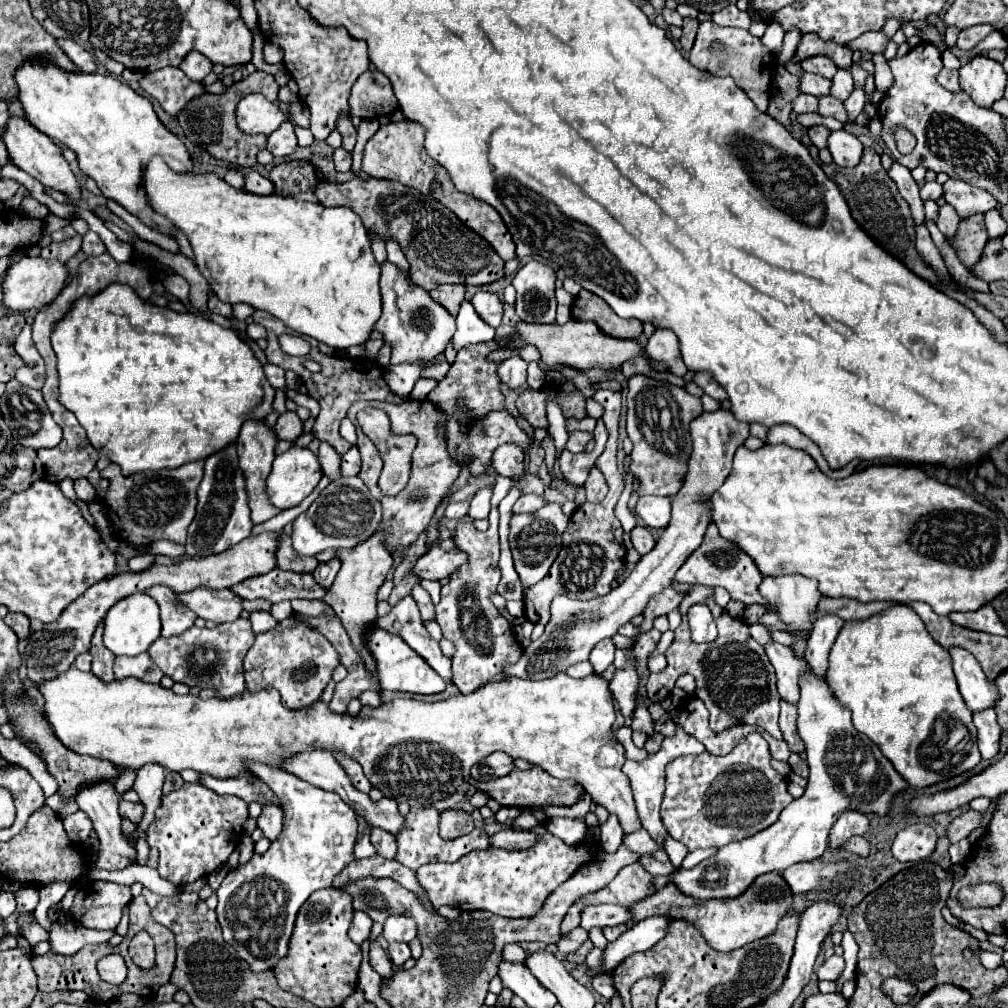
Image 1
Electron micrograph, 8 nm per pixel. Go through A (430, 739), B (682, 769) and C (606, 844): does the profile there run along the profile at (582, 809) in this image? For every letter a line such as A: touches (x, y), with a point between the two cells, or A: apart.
A: touches (589, 795)
B: apart
C: apart

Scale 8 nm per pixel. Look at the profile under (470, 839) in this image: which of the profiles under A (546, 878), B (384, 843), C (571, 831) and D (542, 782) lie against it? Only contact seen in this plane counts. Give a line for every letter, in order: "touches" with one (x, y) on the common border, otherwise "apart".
A: touches (455, 860)
B: touches (396, 846)
C: apart
D: apart

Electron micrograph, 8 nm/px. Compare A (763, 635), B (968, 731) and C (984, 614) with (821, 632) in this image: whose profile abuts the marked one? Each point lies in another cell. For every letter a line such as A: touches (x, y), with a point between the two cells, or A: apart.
A: apart
B: touches (831, 648)
C: apart

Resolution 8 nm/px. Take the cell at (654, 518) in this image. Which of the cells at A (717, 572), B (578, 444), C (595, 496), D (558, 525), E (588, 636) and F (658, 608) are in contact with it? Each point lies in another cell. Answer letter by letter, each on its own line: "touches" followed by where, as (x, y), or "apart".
A: apart
B: apart
C: apart
D: apart
E: touches (670, 513)
F: apart

